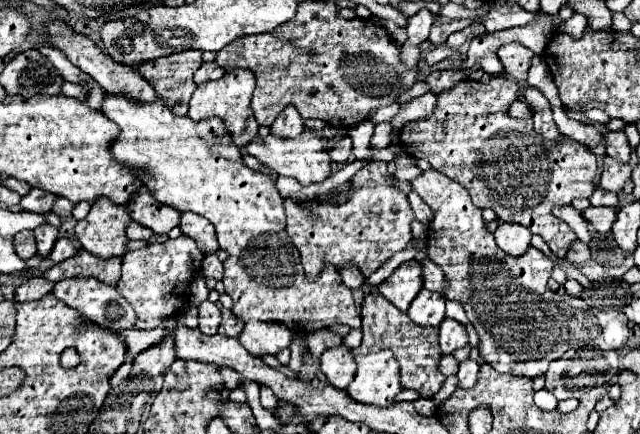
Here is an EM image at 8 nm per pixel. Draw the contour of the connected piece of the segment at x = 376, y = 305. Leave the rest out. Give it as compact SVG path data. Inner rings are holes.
M368 295L362 303L362 331L364 339L360 347L352 350L354 356L390 349L400 363L402 387L416 389L422 393L422 397L432 397L438 393L446 379L446 375L438 371L438 359L442 357L438 345L438 327L420 327L382 295Z

